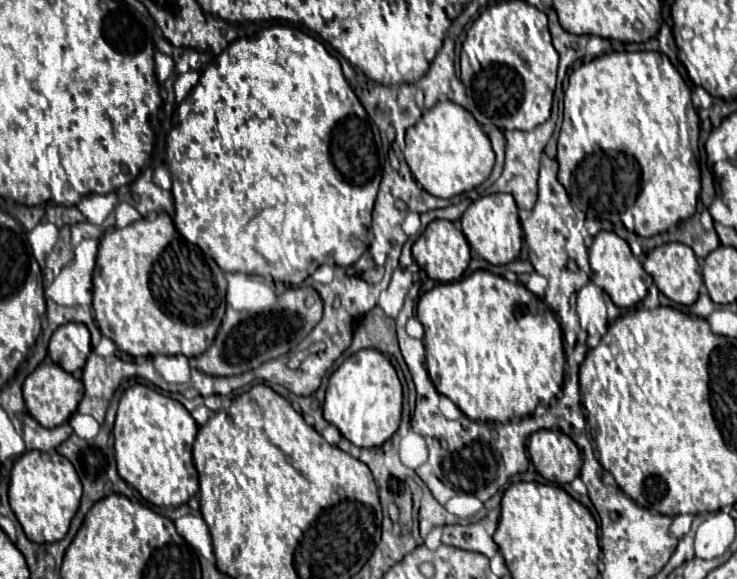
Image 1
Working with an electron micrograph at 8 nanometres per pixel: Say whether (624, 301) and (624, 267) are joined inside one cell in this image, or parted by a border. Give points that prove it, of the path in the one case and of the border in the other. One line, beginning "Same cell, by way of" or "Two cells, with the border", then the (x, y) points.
Same cell, by way of (628, 297)

